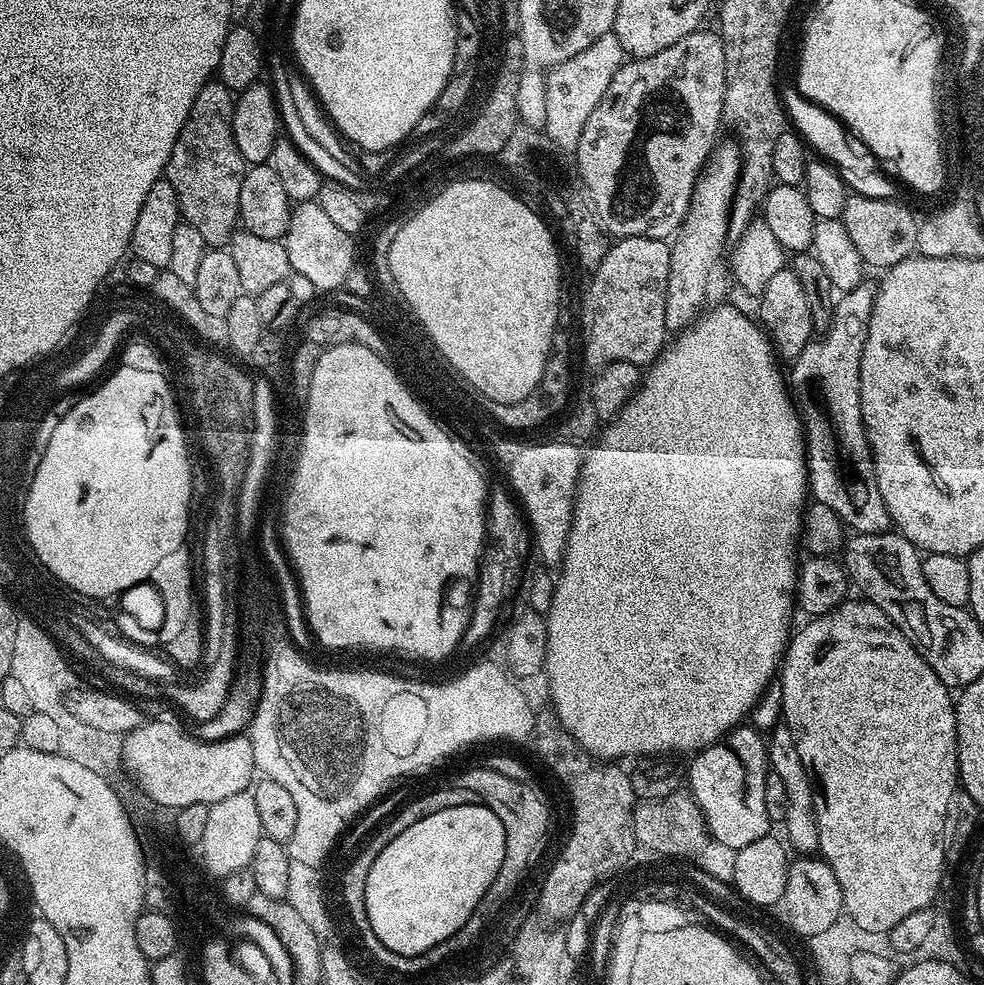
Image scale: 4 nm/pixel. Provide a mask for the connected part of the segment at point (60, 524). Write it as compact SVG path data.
M120 372L100 396L92 396L92 400L84 400L80 408L68 421L60 424L60 429L52 435L52 456L46 456L44 466L44 480L36 480L36 520L40 524L40 552L44 552L44 560L52 563L52 568L60 571L60 576L65 576L71 584L86 586L113 592L115 589L126 589L132 587L132 581L147 581L162 558L176 556L185 543L184 535L188 532L188 503L192 500L192 464L188 461L190 457L190 444L186 439L185 428L182 423L181 413L178 411L174 392L168 387L169 381L156 380L156 376L148 376L148 372Z

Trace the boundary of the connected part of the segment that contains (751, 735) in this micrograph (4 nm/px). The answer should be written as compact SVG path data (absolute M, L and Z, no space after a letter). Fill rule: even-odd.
M751 726L733 728L721 743L703 748L691 760L692 769L687 769L686 784L701 808L713 841L737 849L769 835L766 778L770 769L766 740L761 733Z

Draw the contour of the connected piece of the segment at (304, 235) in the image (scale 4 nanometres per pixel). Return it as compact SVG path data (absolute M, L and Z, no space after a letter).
M315 200L297 203L293 207L288 233L282 243L290 258L292 272L310 278L318 290L340 288L357 263L353 237L348 236L346 230L341 230Z

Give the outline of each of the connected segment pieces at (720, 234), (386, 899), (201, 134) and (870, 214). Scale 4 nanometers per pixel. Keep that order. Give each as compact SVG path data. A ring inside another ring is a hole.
M717 143L708 156L704 169L696 179L688 213L684 215L684 220L670 244L672 257L668 271L666 326L672 334L683 332L701 315L705 307L704 299L708 296L708 283L712 280L712 271L724 252L724 244L729 243L728 215L731 214L732 199L736 194L736 183L740 177L742 163L739 143L731 143Z
M479 802L450 806L450 810L438 810L438 814L422 818L422 822L406 826L406 830L402 830L402 834L398 834L398 838L394 838L394 842L390 842L378 858L374 858L374 866L370 866L368 871L366 902L362 907L368 916L369 926L379 942L395 954L421 955L454 935L470 914L474 914L490 882L494 882L505 854L506 834L502 830L502 822L498 822L498 814L494 814L494 810Z
M209 82L198 90L188 121L174 142L174 150L164 168L164 176L178 194L183 223L194 226L208 246L224 246L237 231L242 198L242 178L246 165L234 142L232 110L234 94L219 82Z
M861 194L849 195L842 219L865 265L872 267L873 264L879 270L887 270L917 251L917 217L912 217L910 209L896 203L895 199L879 200Z

